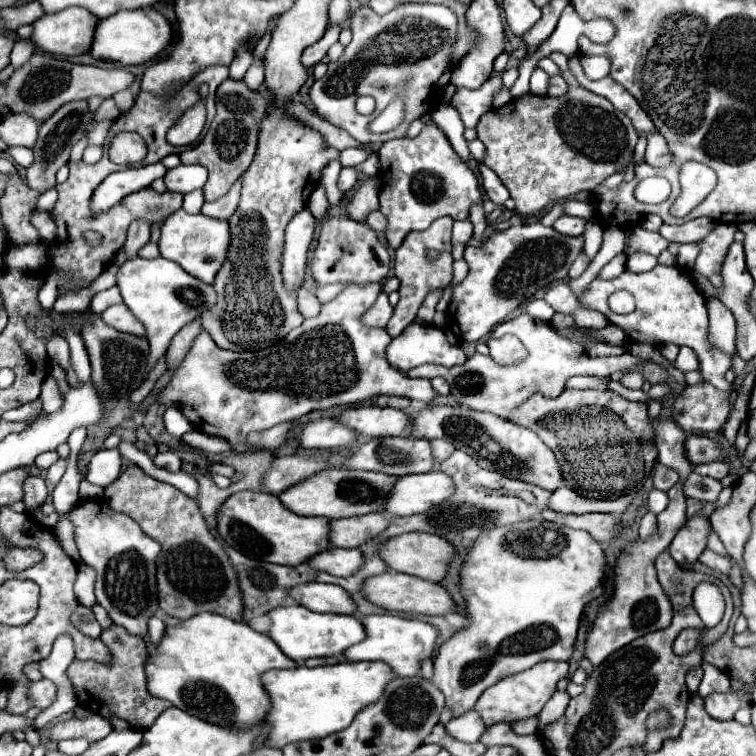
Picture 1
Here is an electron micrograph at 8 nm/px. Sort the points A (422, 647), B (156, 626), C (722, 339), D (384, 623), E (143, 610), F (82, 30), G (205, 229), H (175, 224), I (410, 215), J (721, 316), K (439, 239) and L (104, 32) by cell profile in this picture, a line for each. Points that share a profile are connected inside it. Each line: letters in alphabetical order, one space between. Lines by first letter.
A D
B
C J
E
F
G H
I
K
L

